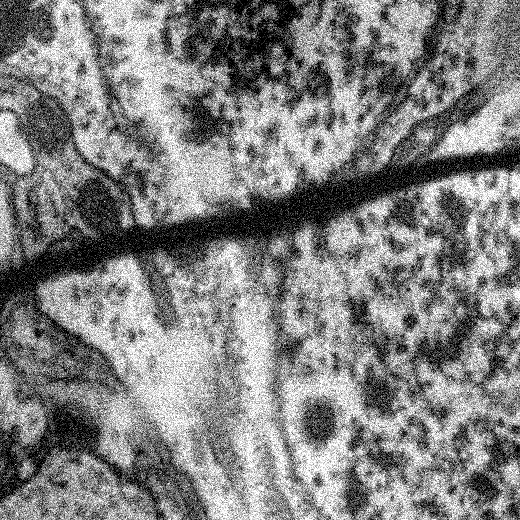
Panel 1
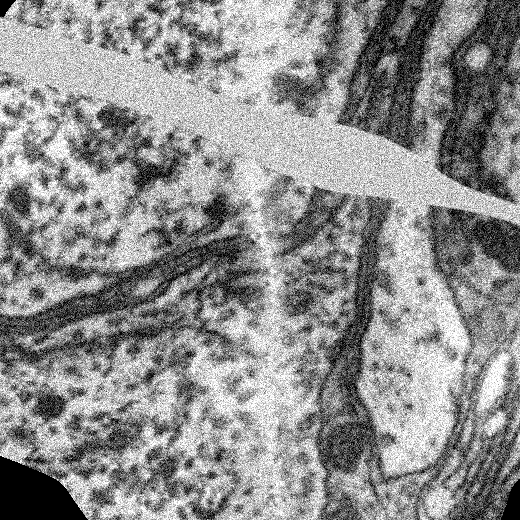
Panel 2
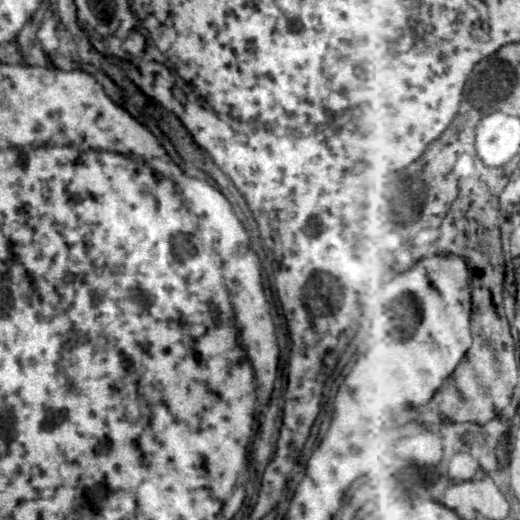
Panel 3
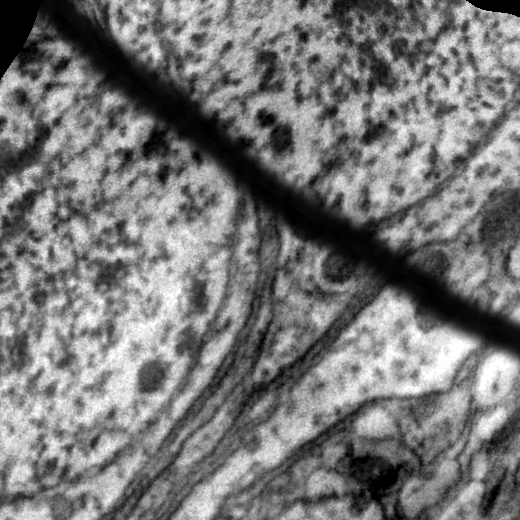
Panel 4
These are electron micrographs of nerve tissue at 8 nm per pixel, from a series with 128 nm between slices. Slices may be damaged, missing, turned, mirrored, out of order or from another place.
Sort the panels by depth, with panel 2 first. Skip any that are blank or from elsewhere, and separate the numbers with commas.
2, 4, 1, 3

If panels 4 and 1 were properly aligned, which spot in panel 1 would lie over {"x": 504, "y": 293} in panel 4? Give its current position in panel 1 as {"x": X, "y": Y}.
{"x": 17, "y": 181}

